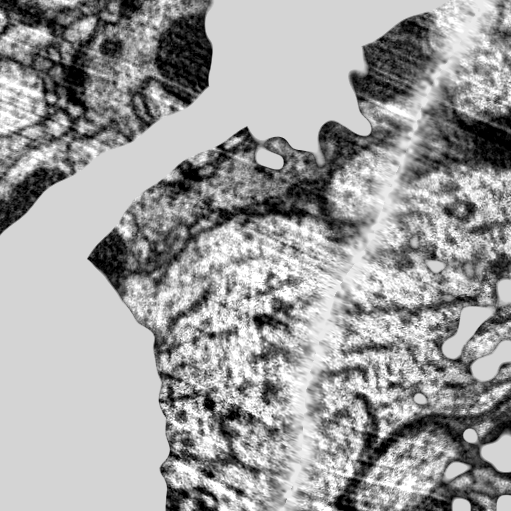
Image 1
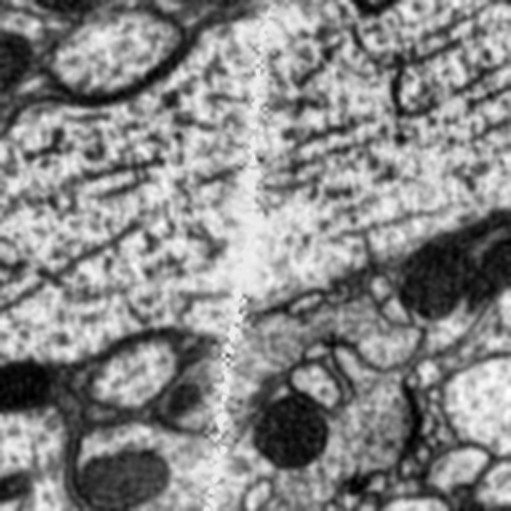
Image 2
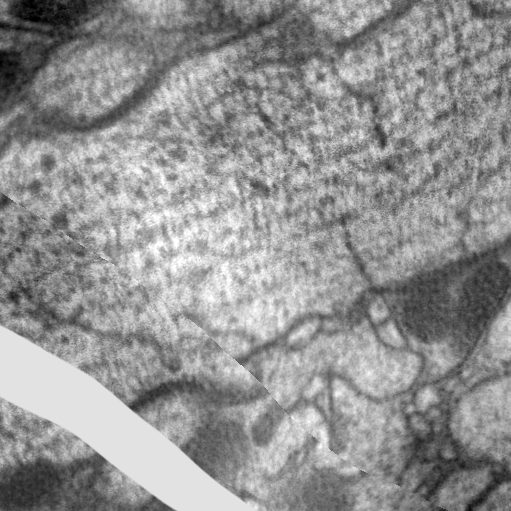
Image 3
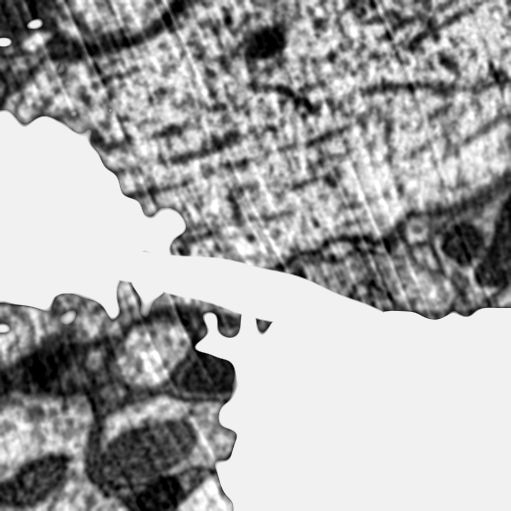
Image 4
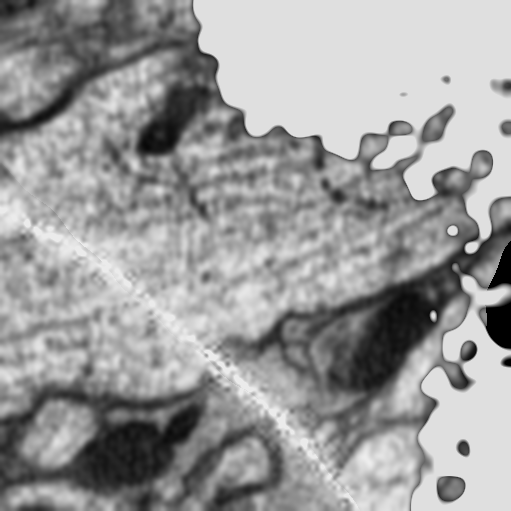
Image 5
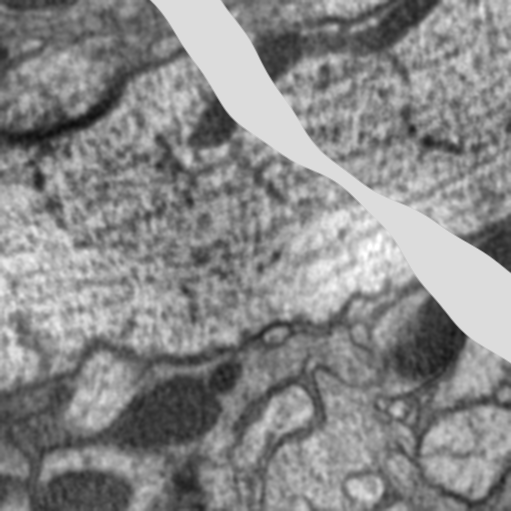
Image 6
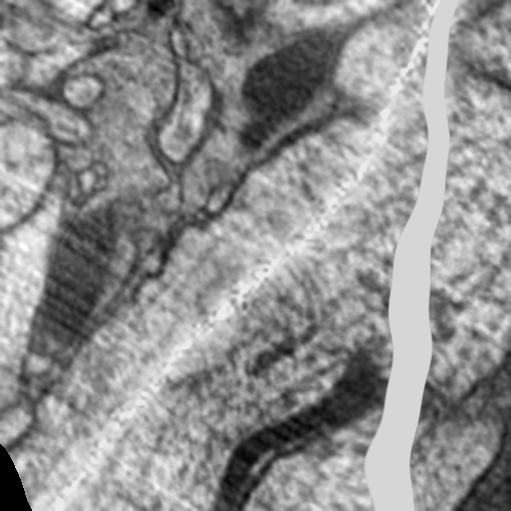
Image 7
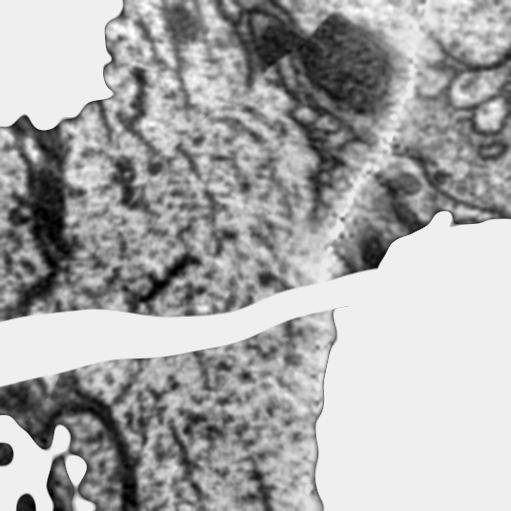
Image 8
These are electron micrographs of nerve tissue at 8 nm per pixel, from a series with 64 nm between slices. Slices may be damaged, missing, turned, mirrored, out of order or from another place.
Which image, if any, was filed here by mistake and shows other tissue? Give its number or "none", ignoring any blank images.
none

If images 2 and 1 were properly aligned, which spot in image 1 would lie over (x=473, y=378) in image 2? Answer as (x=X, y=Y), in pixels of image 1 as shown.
(x=14, y=117)

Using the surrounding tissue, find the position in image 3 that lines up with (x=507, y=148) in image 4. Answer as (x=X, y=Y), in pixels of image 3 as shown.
(x=458, y=241)

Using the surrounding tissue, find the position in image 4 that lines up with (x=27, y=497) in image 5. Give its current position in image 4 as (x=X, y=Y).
(x=121, y=426)

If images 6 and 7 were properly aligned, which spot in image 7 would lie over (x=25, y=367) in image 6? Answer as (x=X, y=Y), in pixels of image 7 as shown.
(x=482, y=42)

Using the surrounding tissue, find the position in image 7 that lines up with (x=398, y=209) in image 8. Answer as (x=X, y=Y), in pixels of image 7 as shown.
(x=211, y=128)

